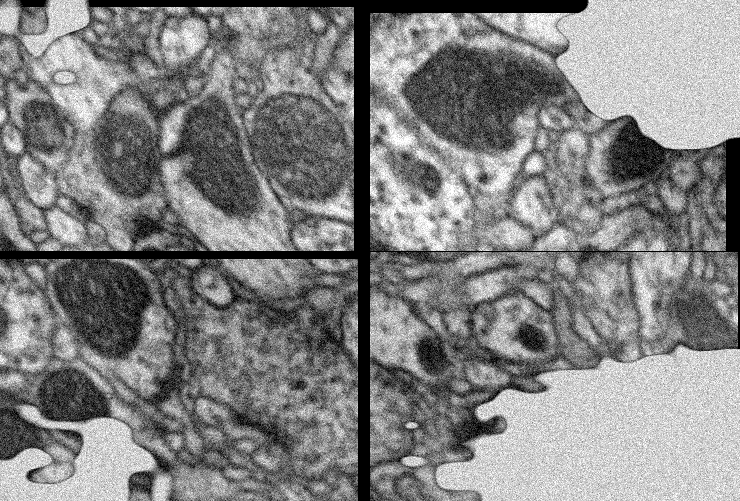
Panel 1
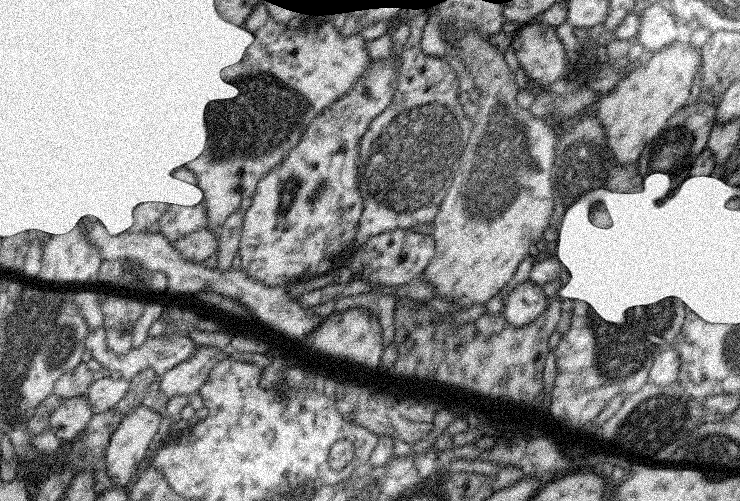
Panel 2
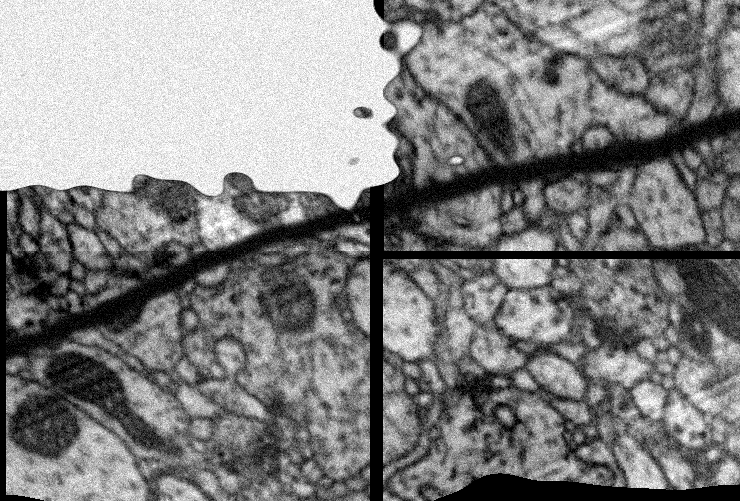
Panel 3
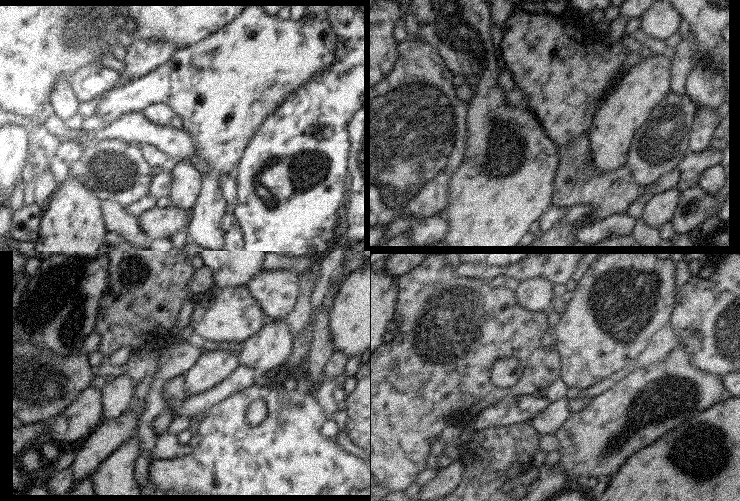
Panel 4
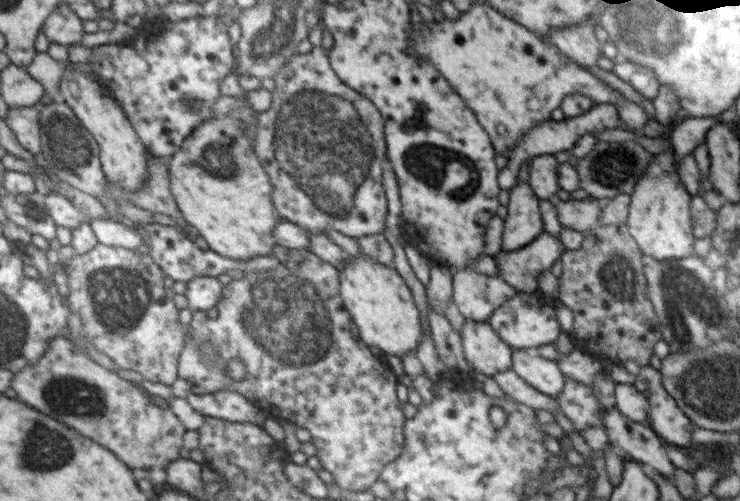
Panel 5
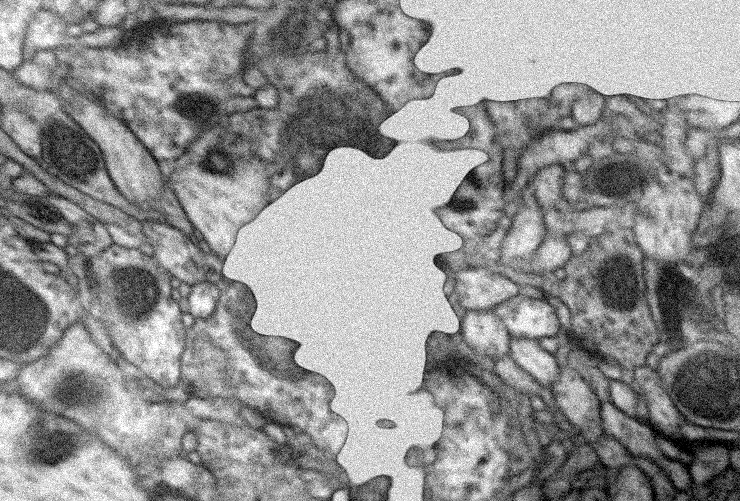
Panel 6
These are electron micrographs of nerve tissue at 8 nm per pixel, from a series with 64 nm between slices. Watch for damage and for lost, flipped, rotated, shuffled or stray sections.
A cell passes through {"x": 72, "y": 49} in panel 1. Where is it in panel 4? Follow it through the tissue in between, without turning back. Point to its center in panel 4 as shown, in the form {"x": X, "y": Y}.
{"x": 619, "y": 115}

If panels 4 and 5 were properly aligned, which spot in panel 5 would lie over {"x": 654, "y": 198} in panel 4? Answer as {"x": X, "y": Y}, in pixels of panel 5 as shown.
{"x": 73, "y": 203}

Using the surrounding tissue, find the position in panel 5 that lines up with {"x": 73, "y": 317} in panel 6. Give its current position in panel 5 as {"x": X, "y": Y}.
{"x": 53, "y": 327}

